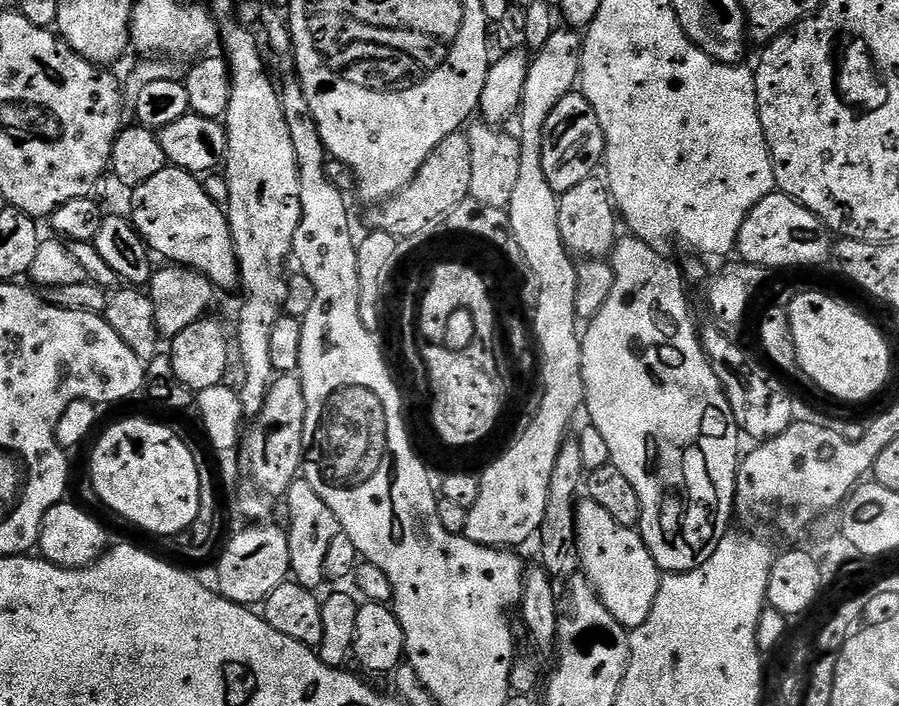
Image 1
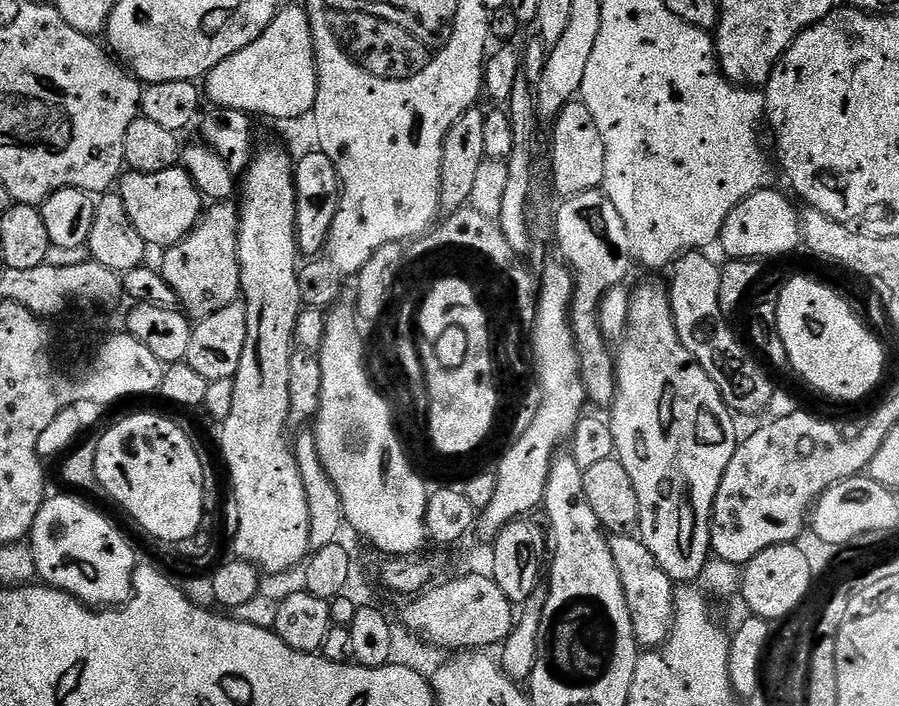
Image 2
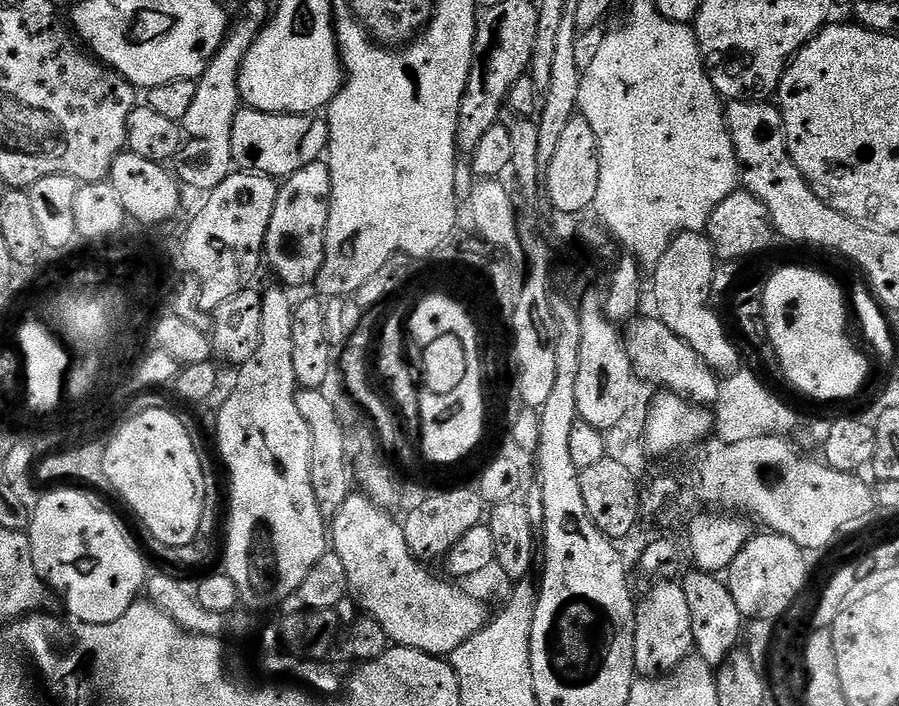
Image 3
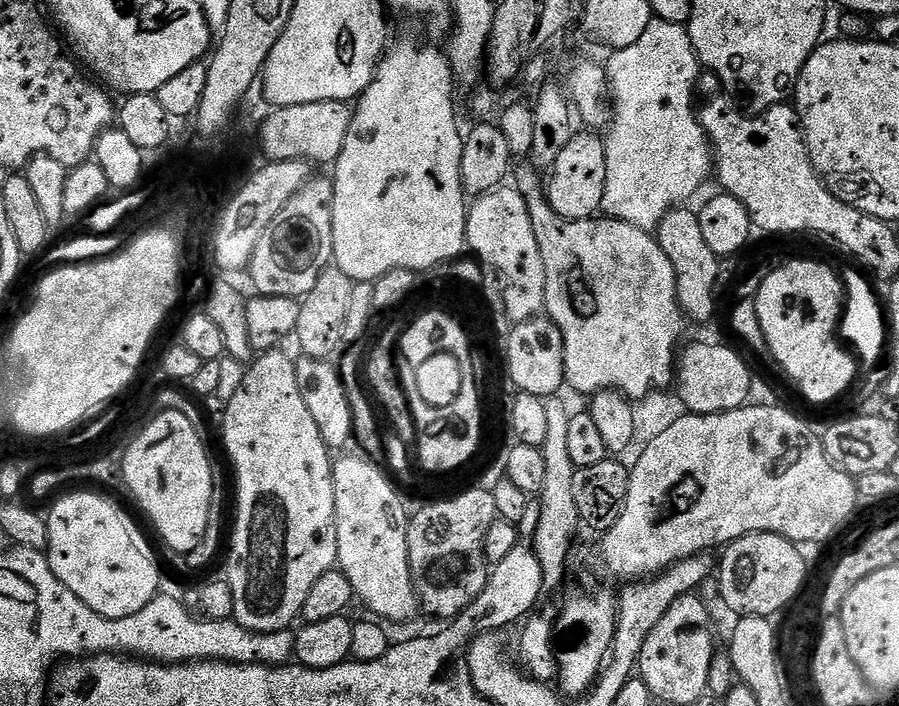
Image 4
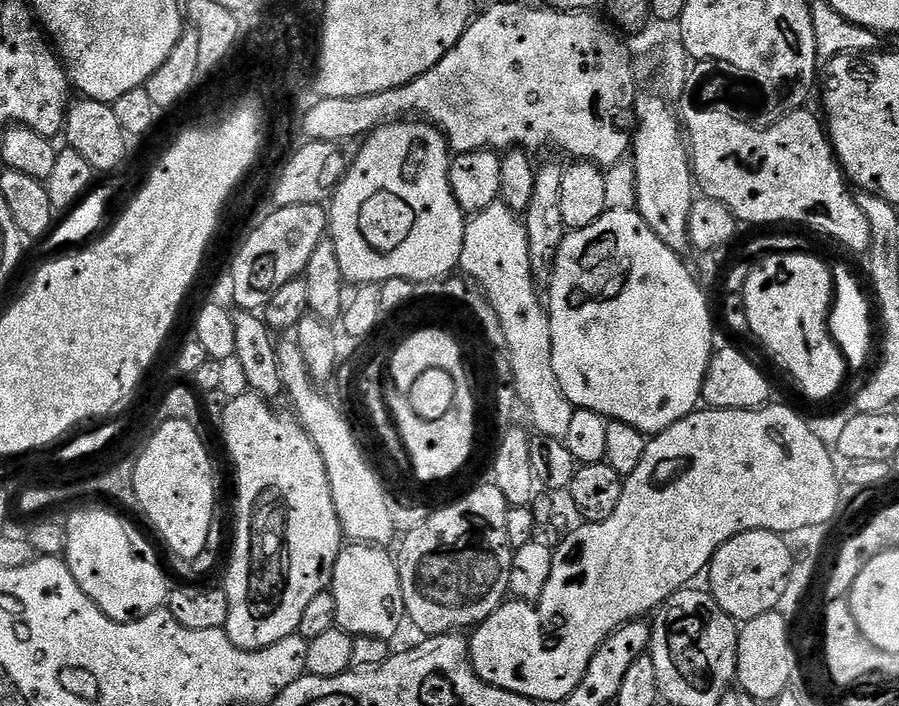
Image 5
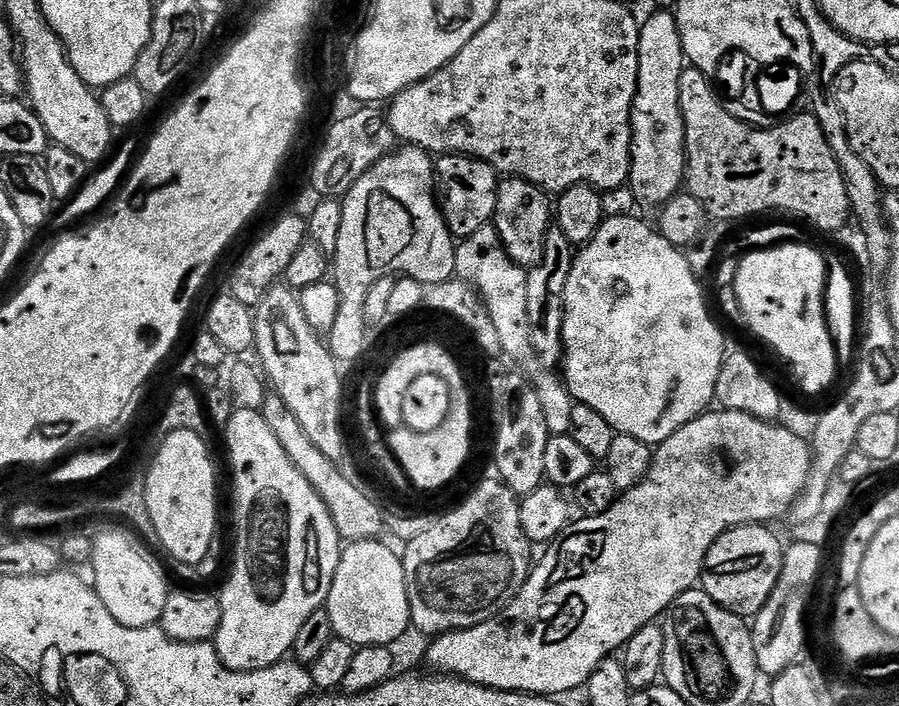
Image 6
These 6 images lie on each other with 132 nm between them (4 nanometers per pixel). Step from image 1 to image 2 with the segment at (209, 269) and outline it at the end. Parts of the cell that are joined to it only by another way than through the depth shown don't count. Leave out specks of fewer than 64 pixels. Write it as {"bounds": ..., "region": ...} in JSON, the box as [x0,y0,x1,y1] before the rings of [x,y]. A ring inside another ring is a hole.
{"bounds":[118,166,202,250],"region":[[[180,166],[162,170],[158,174],[129,171],[119,181],[118,195],[126,206],[130,222],[134,222],[134,230],[142,234],[145,244],[149,246],[157,244],[157,249],[160,250],[172,247],[179,240],[185,240],[202,215],[200,192],[190,173]]]}

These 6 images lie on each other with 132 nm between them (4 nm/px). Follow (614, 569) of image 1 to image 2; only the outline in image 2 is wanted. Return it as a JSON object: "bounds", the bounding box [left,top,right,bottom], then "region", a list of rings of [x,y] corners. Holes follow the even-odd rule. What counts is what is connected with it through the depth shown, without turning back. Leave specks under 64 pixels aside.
{"bounds":[608,535,674,650],"region":[[[613,535],[608,546],[626,596],[626,606],[632,615],[636,643],[641,649],[651,650],[668,635],[674,607],[674,582],[635,535]]]}

